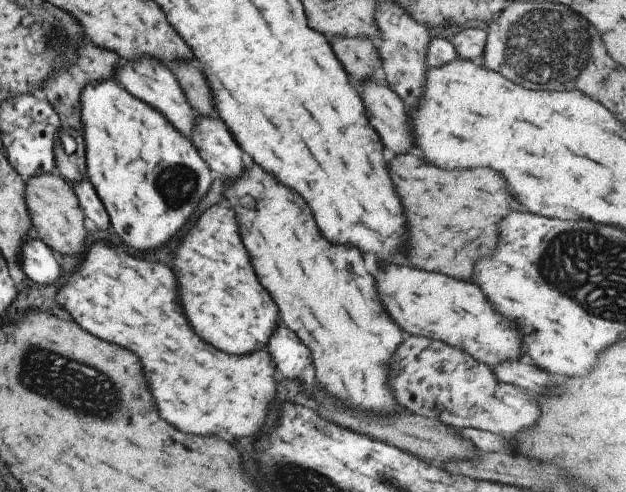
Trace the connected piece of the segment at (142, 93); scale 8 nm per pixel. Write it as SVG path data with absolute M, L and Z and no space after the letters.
M136 58L130 62L120 62L120 65L114 67L113 76L122 84L122 86L142 102L148 103L158 113L166 118L167 122L183 134L183 137L190 138L193 127L193 118L196 116L194 110L187 103L185 94L178 88L178 83L174 80L172 72L164 68L158 60L154 58Z

